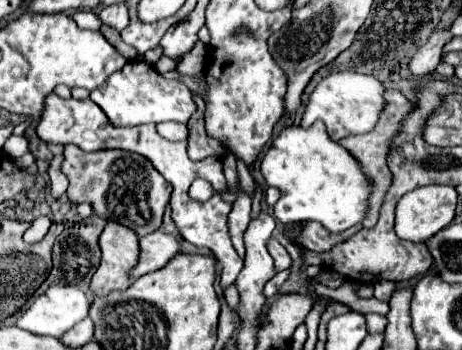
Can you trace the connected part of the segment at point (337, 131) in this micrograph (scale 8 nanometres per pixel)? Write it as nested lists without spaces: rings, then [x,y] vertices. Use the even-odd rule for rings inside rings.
[[[333,72],[325,76],[309,96],[301,126],[309,128],[315,120],[321,120],[329,138],[335,142],[351,134],[365,134],[377,124],[377,118],[385,106],[385,90],[387,88],[375,76],[359,72]]]

